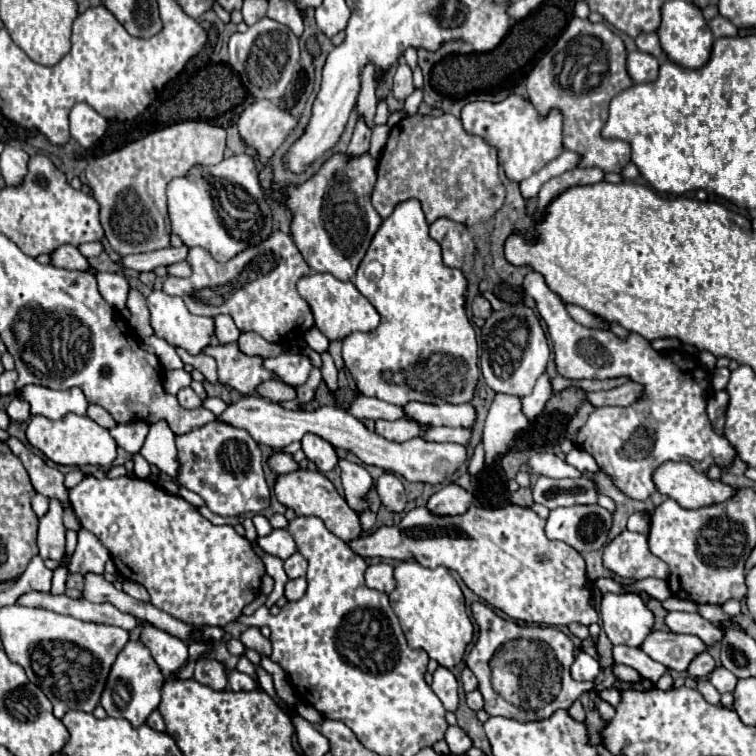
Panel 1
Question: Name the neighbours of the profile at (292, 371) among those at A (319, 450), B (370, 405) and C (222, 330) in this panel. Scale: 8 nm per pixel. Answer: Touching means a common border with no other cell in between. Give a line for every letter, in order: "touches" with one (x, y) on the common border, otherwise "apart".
A: apart
B: apart
C: apart

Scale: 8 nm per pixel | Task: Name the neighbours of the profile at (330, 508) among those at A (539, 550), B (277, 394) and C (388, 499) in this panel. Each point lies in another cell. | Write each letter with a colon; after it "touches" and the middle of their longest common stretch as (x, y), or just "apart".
A: touches (356, 539)
B: apart
C: apart

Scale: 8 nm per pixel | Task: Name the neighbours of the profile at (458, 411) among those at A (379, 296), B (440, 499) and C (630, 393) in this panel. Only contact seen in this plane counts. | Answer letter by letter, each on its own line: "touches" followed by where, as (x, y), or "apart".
A: touches (435, 404)
B: apart
C: apart

